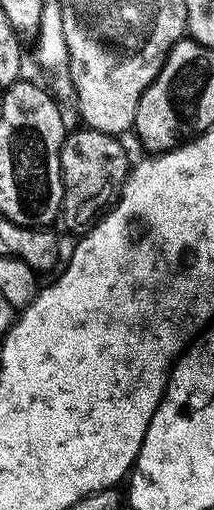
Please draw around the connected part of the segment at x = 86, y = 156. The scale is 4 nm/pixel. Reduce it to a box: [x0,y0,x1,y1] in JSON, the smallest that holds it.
[60,126,130,233]

